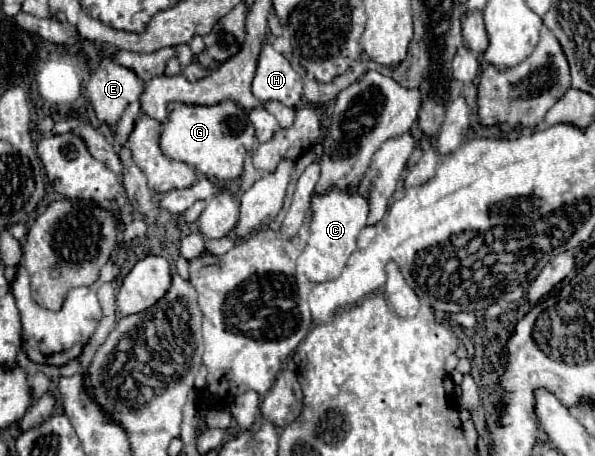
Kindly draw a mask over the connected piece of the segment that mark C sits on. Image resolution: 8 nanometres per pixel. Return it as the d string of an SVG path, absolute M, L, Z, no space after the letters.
M332 191L326 195L314 195L312 197L312 223L310 223L310 239L302 255L298 257L298 271L304 273L312 283L326 283L334 281L348 257L356 249L356 237L366 227L368 217L368 201L360 197L358 193L342 193Z

